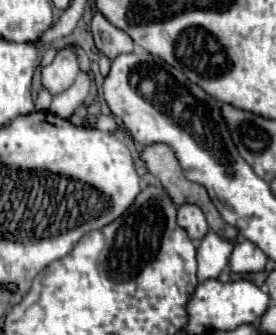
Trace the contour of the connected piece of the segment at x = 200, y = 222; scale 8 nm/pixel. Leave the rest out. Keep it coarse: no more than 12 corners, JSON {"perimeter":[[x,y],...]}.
{"perimeter":[[194,204],[178,208],[178,224],[190,240],[208,232],[202,210]]}

